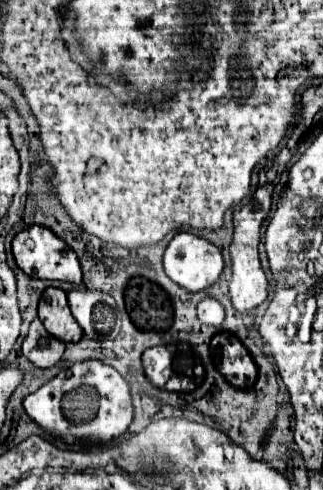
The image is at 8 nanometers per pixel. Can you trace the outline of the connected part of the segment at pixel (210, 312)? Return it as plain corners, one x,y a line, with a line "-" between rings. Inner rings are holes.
205,297
205,299
201,299
199,305
197,305
197,315
199,315
199,319
201,319
203,323
217,325
217,327
219,327
219,325
223,323
223,319
225,319
225,309
223,309
223,305
221,305
217,299

